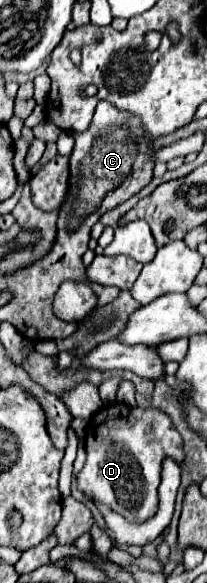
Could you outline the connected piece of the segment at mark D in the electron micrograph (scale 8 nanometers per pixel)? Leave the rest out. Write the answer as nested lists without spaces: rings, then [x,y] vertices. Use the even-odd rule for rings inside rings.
[[[112,402],[102,406],[86,426],[86,464],[78,474],[78,490],[84,492],[88,498],[94,498],[106,506],[110,506],[114,512],[124,516],[130,522],[144,522],[152,518],[158,510],[158,486],[160,486],[160,472],[164,458],[172,458],[176,464],[184,462],[184,450],[182,450],[182,438],[178,430],[172,426],[172,420],[168,414],[160,412],[158,408],[138,408],[128,406],[122,402]]]

